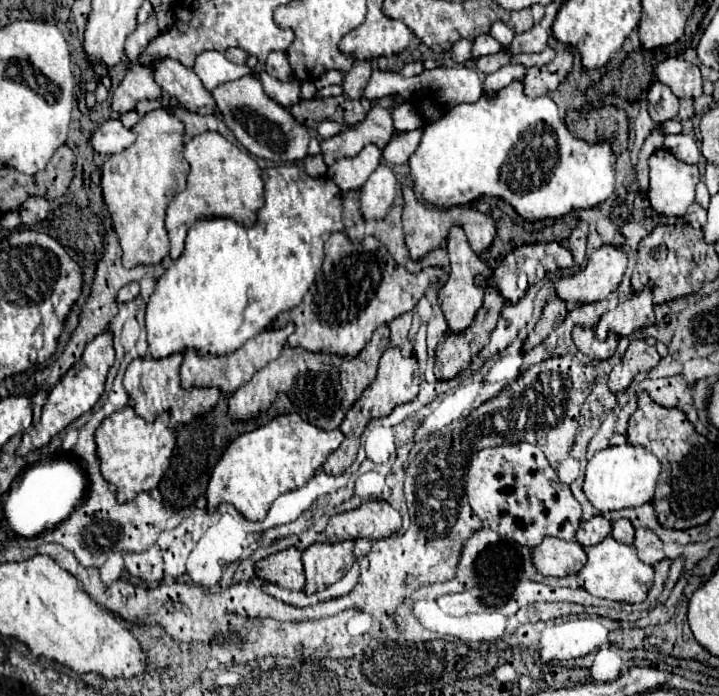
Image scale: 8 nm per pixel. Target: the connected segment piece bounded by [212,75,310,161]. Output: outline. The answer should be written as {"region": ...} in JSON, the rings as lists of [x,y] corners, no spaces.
{"region":[[[248,75],[236,81],[222,83],[212,91],[212,95],[226,125],[252,155],[272,161],[300,161],[308,155],[308,143],[310,143],[308,129],[296,123],[296,119],[282,105],[266,97],[256,77]]]}

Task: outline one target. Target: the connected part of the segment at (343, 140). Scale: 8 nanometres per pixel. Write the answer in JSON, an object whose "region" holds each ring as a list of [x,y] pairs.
{"region":[[[374,105],[366,115],[364,123],[358,123],[356,127],[348,127],[336,137],[322,139],[320,141],[322,157],[326,165],[332,165],[340,157],[354,157],[368,143],[374,143],[382,149],[392,139],[392,131],[394,125],[392,125],[390,111],[380,105]]]}

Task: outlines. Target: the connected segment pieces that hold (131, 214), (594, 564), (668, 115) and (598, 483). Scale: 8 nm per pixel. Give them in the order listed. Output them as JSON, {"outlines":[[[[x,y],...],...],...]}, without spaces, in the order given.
{"outlines":[[[[168,109],[146,113],[136,125],[136,141],[106,159],[102,165],[102,195],[114,221],[114,231],[122,247],[122,263],[126,269],[136,265],[158,265],[168,257],[168,235],[164,229],[166,207],[186,187],[190,171],[182,155],[184,125]]],[[[606,537],[598,545],[588,547],[586,555],[588,563],[582,567],[578,575],[584,579],[584,587],[588,593],[624,603],[642,603],[646,599],[654,581],[654,569],[638,559],[636,549],[632,545],[624,545],[612,537]]],[[[654,81],[648,91],[648,113],[652,121],[662,123],[668,119],[676,119],[678,115],[678,97],[660,81]]],[[[612,445],[608,449],[598,451],[586,465],[584,493],[590,503],[600,511],[638,507],[642,503],[652,501],[656,483],[660,477],[660,461],[640,445]]]]}

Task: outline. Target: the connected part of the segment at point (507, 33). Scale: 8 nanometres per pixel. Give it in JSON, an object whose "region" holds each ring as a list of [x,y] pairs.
{"region":[[[496,21],[496,23],[492,25],[490,35],[492,35],[498,43],[502,43],[502,45],[508,45],[508,43],[514,39],[514,33],[512,33],[504,23],[500,23],[500,21]]]}

